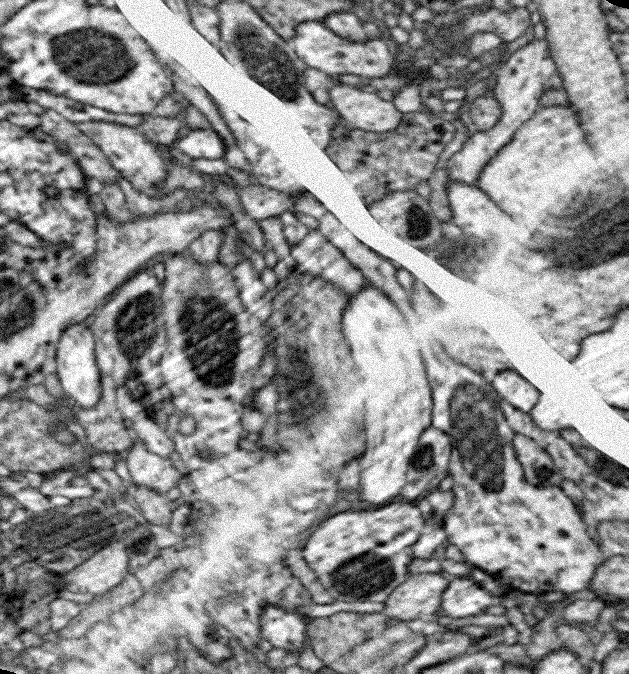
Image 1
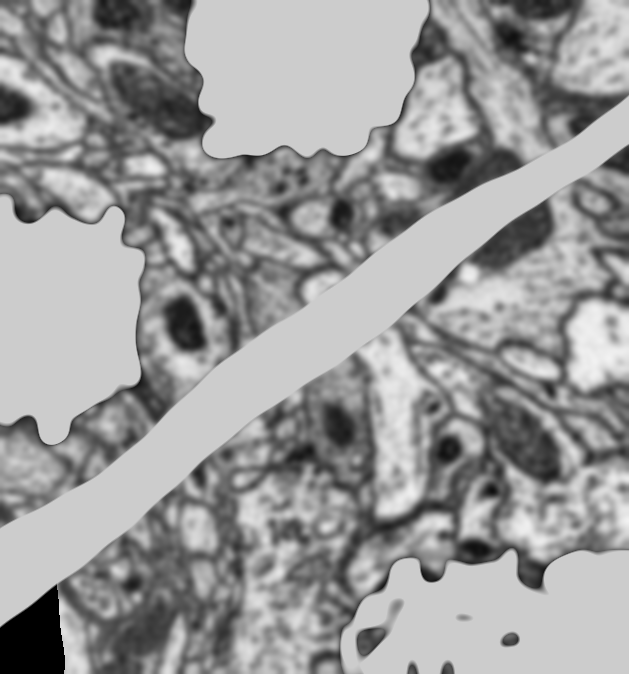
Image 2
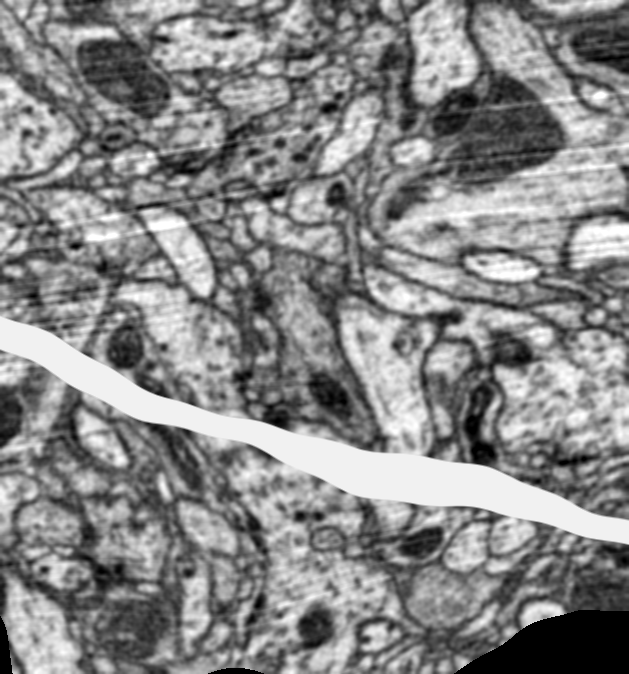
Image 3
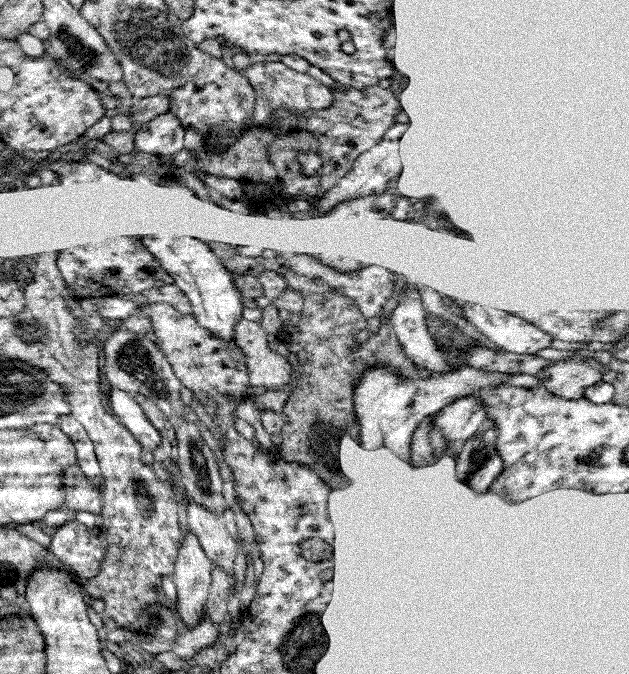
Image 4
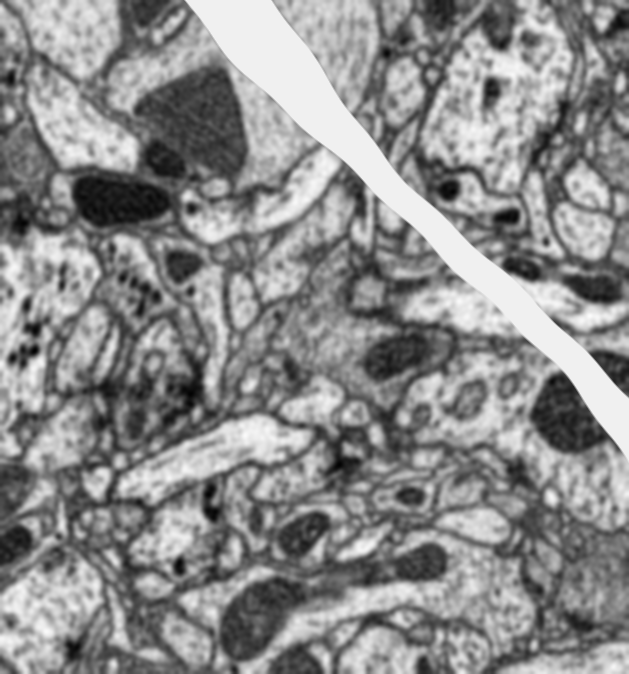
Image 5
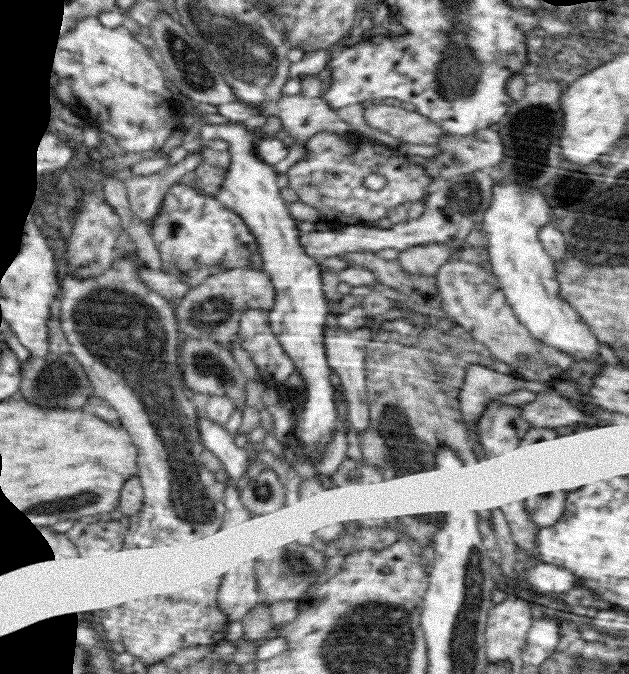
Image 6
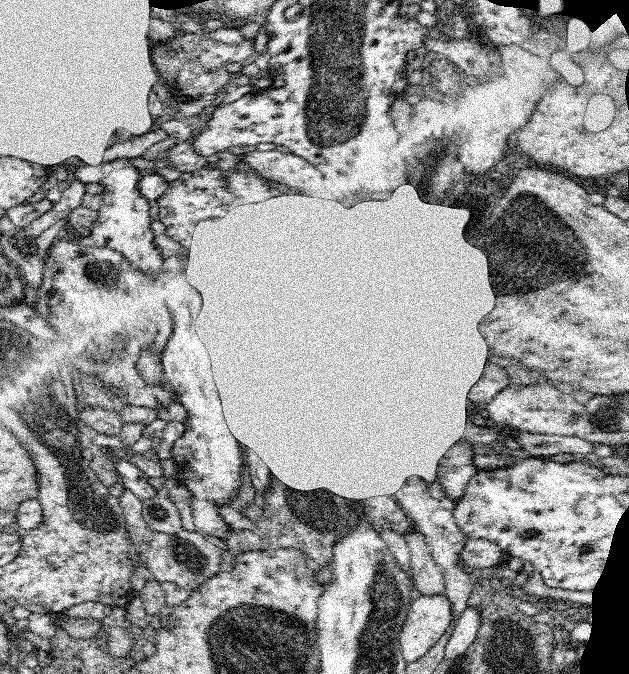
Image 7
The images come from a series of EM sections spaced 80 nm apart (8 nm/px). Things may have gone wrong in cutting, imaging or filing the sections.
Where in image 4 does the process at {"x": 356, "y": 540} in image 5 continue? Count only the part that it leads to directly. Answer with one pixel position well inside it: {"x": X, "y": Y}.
{"x": 124, "y": 409}

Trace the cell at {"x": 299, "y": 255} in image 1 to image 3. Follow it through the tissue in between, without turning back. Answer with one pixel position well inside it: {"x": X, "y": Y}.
{"x": 324, "y": 240}

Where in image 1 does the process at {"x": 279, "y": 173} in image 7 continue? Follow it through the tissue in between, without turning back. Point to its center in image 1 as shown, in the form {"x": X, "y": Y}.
{"x": 359, "y": 109}

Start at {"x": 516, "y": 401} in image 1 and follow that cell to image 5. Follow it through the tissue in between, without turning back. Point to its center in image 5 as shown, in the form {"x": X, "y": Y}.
{"x": 210, "y": 221}

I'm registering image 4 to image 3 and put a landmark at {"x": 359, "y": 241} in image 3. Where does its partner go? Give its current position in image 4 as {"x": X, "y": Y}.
{"x": 395, "y": 292}

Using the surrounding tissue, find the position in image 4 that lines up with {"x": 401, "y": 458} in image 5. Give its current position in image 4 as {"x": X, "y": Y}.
{"x": 240, "y": 478}

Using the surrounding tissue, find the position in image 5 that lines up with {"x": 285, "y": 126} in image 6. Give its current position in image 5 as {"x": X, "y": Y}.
{"x": 63, "y": 461}

